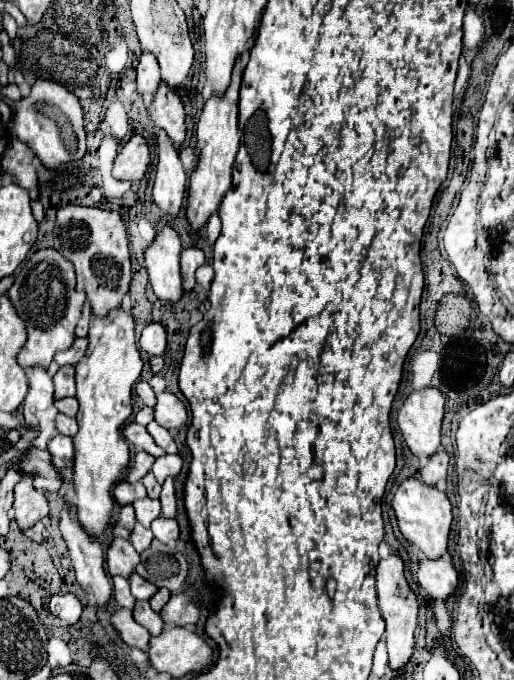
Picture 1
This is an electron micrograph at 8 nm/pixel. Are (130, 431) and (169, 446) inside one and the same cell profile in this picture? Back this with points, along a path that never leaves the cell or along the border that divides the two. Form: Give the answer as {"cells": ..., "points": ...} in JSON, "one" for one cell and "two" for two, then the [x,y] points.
{"cells":"two","points":[[146,427],[147,432],[149,432],[149,434],[153,437],[153,440],[157,443],[157,446],[163,448],[163,450],[165,450],[165,453]]}

